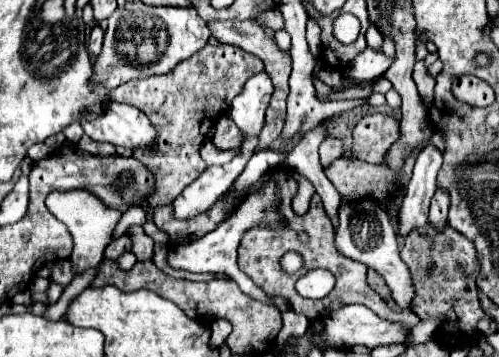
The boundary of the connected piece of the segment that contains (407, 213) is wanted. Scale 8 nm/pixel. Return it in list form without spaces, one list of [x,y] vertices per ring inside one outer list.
[[[431,144],[419,154],[411,182],[407,186],[405,198],[401,202],[401,208],[397,212],[399,218],[399,234],[405,238],[409,232],[423,228],[427,224],[427,212],[429,202],[435,194],[435,178],[443,164],[443,154],[433,148]]]

